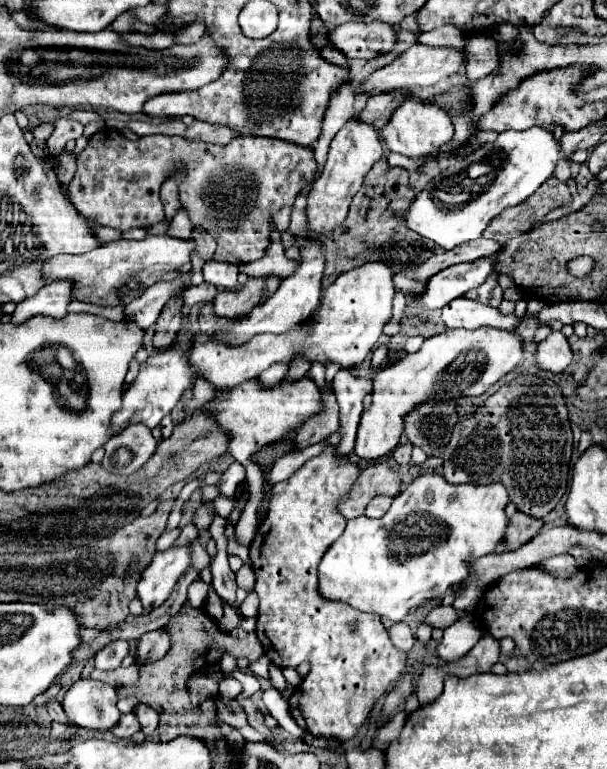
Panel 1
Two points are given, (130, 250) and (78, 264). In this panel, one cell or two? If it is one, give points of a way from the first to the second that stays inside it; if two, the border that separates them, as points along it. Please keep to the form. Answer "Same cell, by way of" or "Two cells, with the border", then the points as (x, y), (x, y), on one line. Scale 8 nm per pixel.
Same cell, by way of (104, 255)

